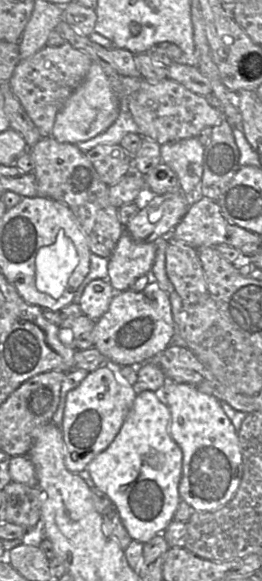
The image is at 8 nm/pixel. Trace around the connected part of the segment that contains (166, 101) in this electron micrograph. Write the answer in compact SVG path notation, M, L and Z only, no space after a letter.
M169 78L158 83L143 80L140 88L126 99L140 135L156 141L160 145L189 137L197 137L205 127L213 127L224 118L221 110L212 106L204 96L200 96L177 81Z

